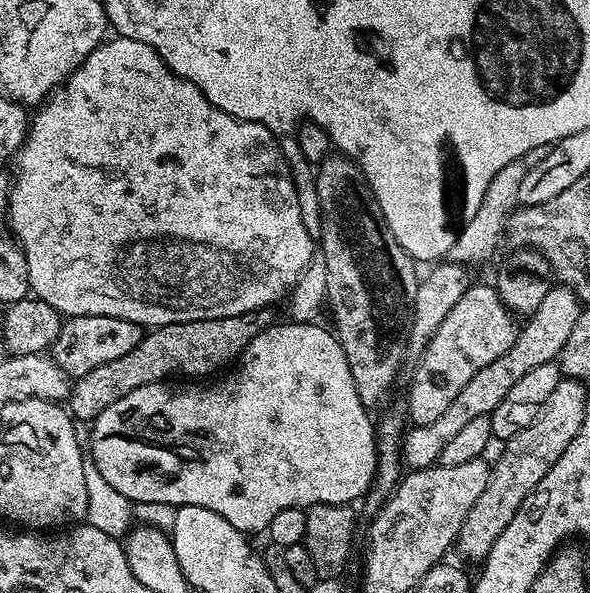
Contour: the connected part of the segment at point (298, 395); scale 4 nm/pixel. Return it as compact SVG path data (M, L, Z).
M318 322L285 323L271 323L269 328L264 328L253 336L246 349L242 351L240 363L233 371L226 374L231 376L223 375L218 378L223 380L215 379L210 382L215 384L159 382L140 386L140 390L132 390L132 394L124 394L120 402L112 402L112 406L108 406L108 410L104 410L104 414L100 414L92 422L91 428L94 429L90 432L88 456L94 461L96 470L100 470L100 474L104 474L104 479L134 504L168 502L175 506L184 504L204 506L204 510L216 510L220 518L228 518L228 522L232 522L232 526L236 526L236 530L240 530L243 534L265 533L268 522L272 522L272 517L279 510L307 509L313 504L350 506L353 505L353 500L358 500L361 496L363 499L374 483L374 471L378 465L376 424L373 419L370 421L371 413L360 402L360 394L356 394L356 382L352 382L352 370L348 366L348 358L344 358L344 350L340 346L338 337L329 327L321 328L321 323Z

